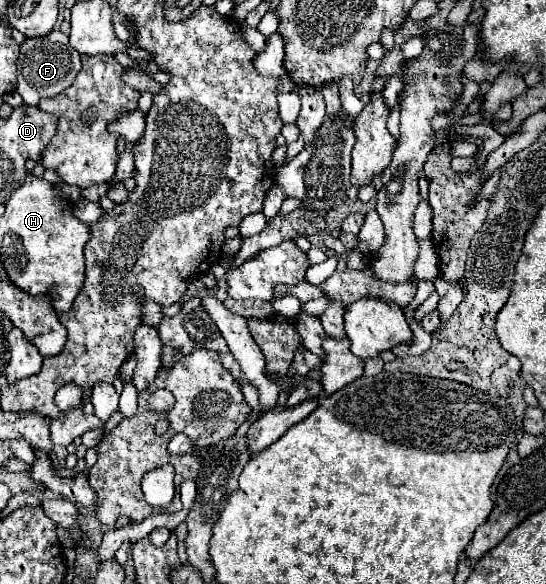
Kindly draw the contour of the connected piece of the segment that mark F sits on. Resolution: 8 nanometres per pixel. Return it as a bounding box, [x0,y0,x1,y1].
[16,30,82,106]

